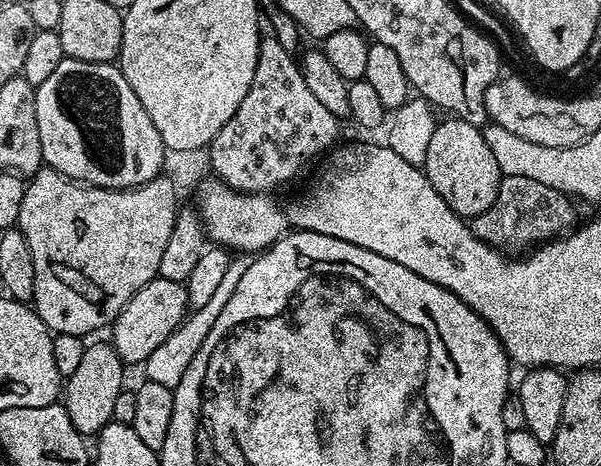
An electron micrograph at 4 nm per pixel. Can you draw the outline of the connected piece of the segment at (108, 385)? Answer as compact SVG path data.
M88 342L77 369L72 375L66 376L65 386L61 391L61 402L65 413L69 413L69 421L73 429L77 429L84 437L98 436L104 425L112 422L113 404L125 389L123 370L125 364L110 342Z

